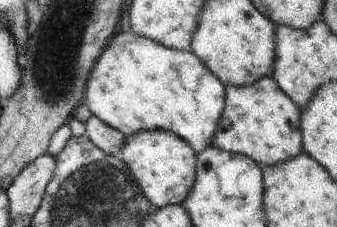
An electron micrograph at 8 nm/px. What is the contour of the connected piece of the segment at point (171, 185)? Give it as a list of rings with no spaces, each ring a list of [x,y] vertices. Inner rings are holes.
[[[162,129],[140,131],[126,138],[120,159],[126,163],[131,174],[138,181],[147,200],[158,209],[168,205],[181,205],[188,193],[193,189],[196,178],[195,164],[197,154],[191,149],[191,146],[178,135]]]

